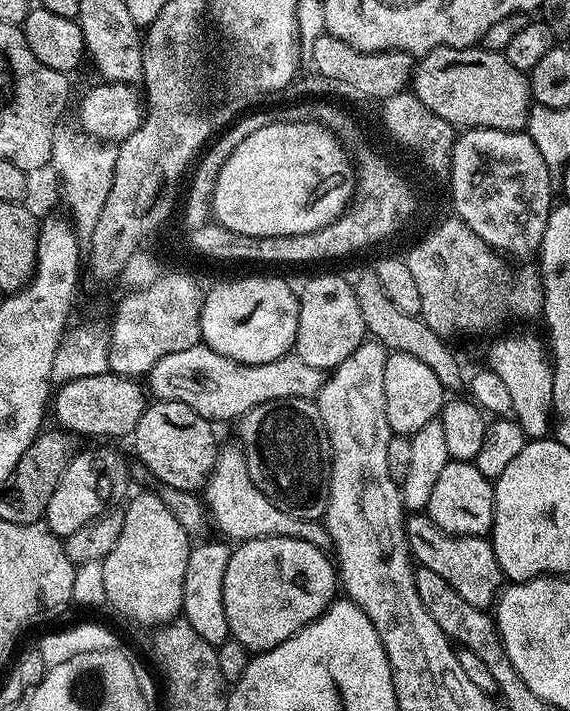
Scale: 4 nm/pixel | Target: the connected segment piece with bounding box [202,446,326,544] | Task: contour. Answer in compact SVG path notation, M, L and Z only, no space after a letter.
M236 446L219 449L214 470L208 475L208 483L202 489L202 499L211 514L211 521L213 518L220 526L219 535L229 536L224 538L232 542L243 542L263 536L289 536L320 544L326 532L320 520L299 520L278 510L278 506L269 502L266 494L262 494L262 490L254 486L244 453Z

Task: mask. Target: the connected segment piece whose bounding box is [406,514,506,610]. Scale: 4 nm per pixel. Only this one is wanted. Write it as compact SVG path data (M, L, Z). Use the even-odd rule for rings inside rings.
M412 514L407 517L406 531L408 533L408 550L412 553L415 563L426 570L434 570L434 574L442 574L470 606L488 610L495 605L505 583L506 577L504 572L498 566L498 558L492 549L491 539L483 536L452 536L449 532L444 532L437 524L433 524L427 514Z

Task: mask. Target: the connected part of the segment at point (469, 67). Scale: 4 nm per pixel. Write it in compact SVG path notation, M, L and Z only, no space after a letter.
M483 46L443 47L424 53L415 69L411 87L434 114L464 130L493 128L507 132L523 131L533 103L527 73L510 66L503 52L492 52Z

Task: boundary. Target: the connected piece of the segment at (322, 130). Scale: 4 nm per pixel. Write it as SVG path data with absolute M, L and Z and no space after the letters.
M311 119L274 123L255 130L230 154L213 186L211 215L215 223L250 236L288 236L306 234L330 226L357 194L357 169L331 127Z

